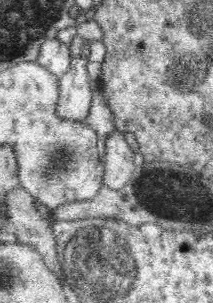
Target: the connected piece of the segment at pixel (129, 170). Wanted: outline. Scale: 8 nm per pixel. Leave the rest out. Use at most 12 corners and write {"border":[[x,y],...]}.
{"border":[[112,133],[105,145],[103,185],[118,191],[135,170],[133,144]]}

